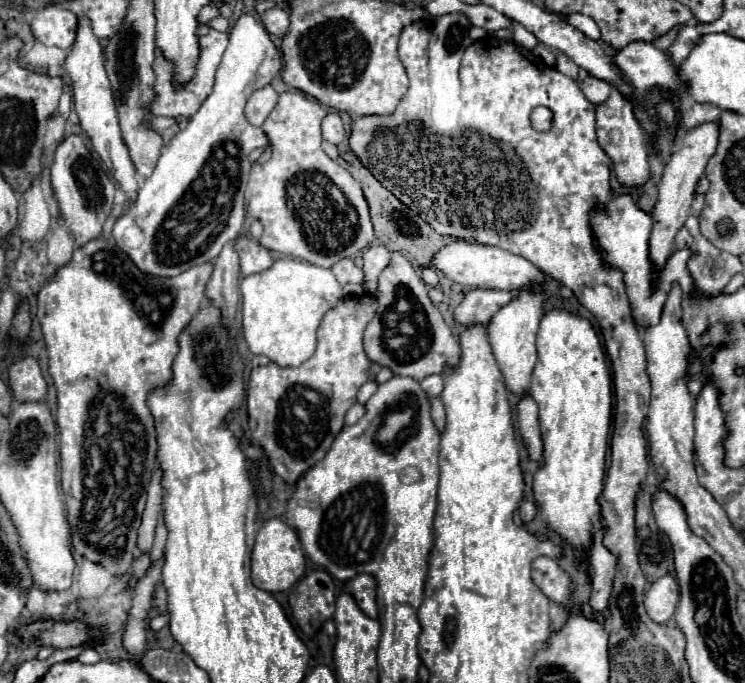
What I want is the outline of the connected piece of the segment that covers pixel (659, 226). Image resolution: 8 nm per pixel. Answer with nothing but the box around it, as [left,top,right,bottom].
[650,123,718,271]

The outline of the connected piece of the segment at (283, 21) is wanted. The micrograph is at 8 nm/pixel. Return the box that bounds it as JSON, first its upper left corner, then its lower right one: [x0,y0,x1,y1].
[262,7,290,39]

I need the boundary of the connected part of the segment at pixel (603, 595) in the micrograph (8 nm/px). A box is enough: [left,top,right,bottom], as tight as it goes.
[590,529,616,613]

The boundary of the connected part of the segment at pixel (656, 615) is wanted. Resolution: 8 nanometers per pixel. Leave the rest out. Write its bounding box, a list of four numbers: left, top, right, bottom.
[644,575,680,623]

